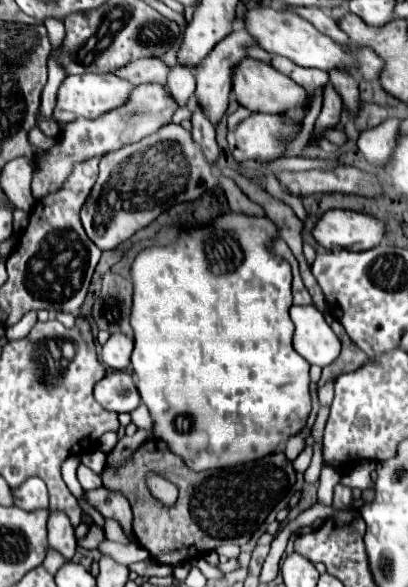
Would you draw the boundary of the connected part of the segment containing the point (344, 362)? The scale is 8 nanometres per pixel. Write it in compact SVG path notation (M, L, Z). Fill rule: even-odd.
M332 321L330 325L334 329L334 333L338 335L338 339L342 341L342 353L336 361L332 361L328 367L322 369L322 379L320 379L320 387L328 381L328 379L336 379L340 373L346 373L346 371L356 371L358 367L364 365L364 361L368 359L366 353L362 353L362 349L358 349L350 337L346 335L346 331L342 329L342 325L338 321Z

